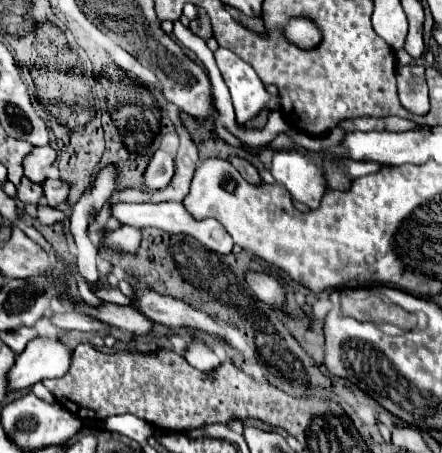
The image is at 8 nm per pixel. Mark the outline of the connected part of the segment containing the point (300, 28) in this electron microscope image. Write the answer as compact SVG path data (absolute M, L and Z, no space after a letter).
M304 18L290 20L290 24L286 26L286 36L296 46L302 46L302 48L314 48L320 42L320 30L310 20L304 20Z

